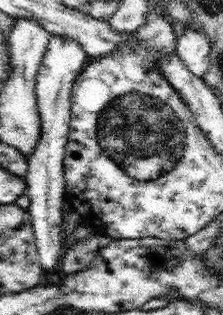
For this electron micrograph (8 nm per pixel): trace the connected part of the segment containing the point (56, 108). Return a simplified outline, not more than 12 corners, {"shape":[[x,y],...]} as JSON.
{"shape":[[51,34],[36,81],[27,164],[41,267],[59,269],[72,88],[87,52]]}

